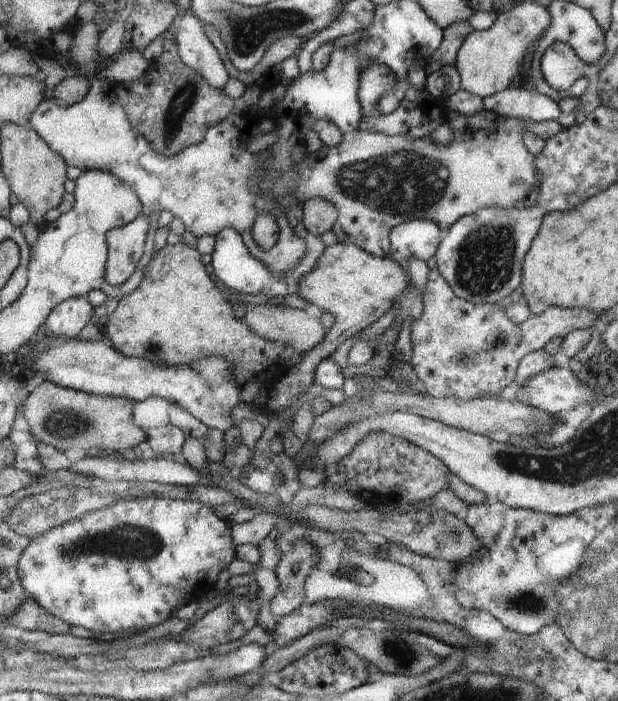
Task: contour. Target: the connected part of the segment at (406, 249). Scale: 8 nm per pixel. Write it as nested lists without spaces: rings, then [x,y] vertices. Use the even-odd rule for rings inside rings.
[[[414,219],[395,226],[390,233],[390,257],[403,264],[410,256],[430,261],[435,256],[444,231],[428,219]]]

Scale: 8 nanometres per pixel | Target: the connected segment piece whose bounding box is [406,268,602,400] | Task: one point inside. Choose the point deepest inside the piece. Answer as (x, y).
(461, 350)

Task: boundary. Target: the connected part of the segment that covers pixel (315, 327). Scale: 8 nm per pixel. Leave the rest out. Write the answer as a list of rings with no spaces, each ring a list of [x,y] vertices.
[[[231,291],[228,302],[234,308],[242,306],[244,316],[242,320],[247,324],[251,331],[254,331],[260,338],[276,342],[282,341],[289,344],[298,353],[307,353],[313,349],[325,336],[328,331],[322,326],[320,317],[312,315],[305,310],[295,309],[287,305],[284,308],[280,305],[249,305],[238,300],[237,291]]]

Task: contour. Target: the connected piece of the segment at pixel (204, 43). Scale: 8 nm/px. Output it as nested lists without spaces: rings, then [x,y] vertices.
[[[188,12],[177,20],[177,30],[175,34],[175,41],[179,50],[179,55],[184,61],[184,64],[191,69],[194,69],[209,85],[214,88],[223,89],[224,85],[228,82],[229,74],[226,67],[212,44],[212,41],[206,36],[204,32],[204,24],[196,18],[192,12]]]

